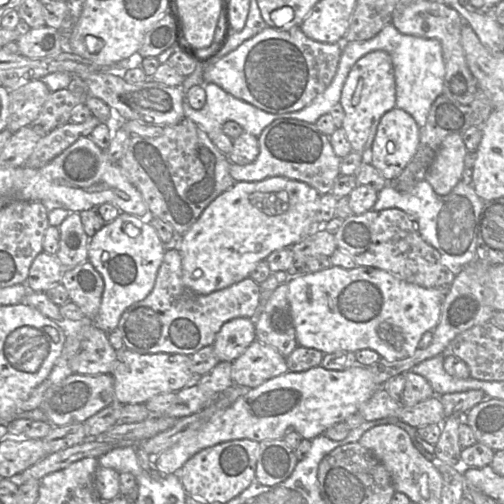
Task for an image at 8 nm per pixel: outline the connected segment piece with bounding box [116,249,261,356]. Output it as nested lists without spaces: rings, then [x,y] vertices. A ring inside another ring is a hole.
[[[178,249],[165,251],[154,287],[143,300],[128,307],[119,320],[116,330],[122,337],[125,349],[139,354],[177,353],[191,356],[203,347],[212,345],[222,325],[238,317],[256,319],[261,288],[247,277],[229,287],[201,295],[188,288],[182,280],[182,259]]]

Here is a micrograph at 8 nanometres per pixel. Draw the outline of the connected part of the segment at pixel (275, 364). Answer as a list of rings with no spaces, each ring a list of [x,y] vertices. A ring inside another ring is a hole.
[[[255,340],[232,362],[231,378],[234,385],[255,388],[287,371],[286,358],[282,354]]]

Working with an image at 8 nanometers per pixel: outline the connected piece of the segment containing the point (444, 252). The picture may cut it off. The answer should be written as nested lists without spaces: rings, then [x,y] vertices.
[[[422,180],[408,193],[400,193],[388,183],[378,192],[372,210],[397,208],[404,211],[414,221],[423,240],[441,254],[443,264],[452,272],[458,272],[476,259],[483,203],[473,185],[465,184],[462,180],[447,195],[438,195],[426,180]]]

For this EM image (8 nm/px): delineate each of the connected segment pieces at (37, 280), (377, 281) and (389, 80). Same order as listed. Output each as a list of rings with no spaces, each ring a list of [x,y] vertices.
[[[44,251],[40,252],[33,260],[28,277],[27,286],[31,291],[45,292],[56,284],[61,284],[64,268],[55,255]]]
[[[331,265],[321,271],[291,277],[287,284],[299,346],[317,349],[324,355],[371,349],[388,361],[415,353],[423,334],[437,326],[446,295],[369,266],[345,269]]]
[[[382,50],[366,54],[350,70],[340,97],[345,112],[342,129],[352,151],[367,154],[372,147],[382,116],[396,107],[396,83],[390,55]]]

